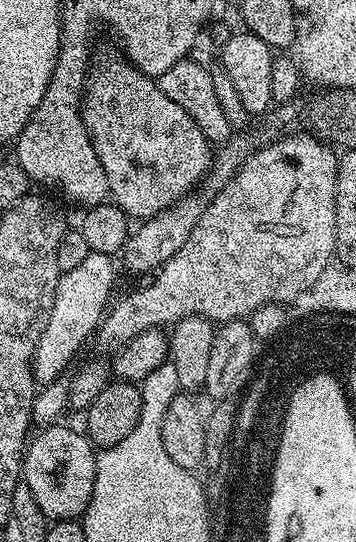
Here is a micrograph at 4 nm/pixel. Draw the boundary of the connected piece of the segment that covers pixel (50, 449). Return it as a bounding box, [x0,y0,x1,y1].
[22,427,96,520]

